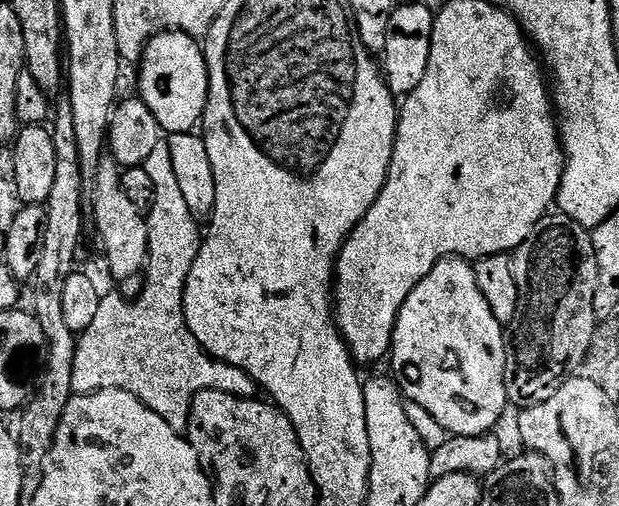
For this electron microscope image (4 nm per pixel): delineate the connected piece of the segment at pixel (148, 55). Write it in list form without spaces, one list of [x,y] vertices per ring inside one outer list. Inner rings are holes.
[[[161,32],[146,44],[140,61],[142,73],[138,76],[140,98],[152,110],[156,122],[163,133],[194,132],[202,123],[202,115],[206,113],[206,103],[210,97],[210,71],[206,68],[206,53],[197,39],[183,32]]]

